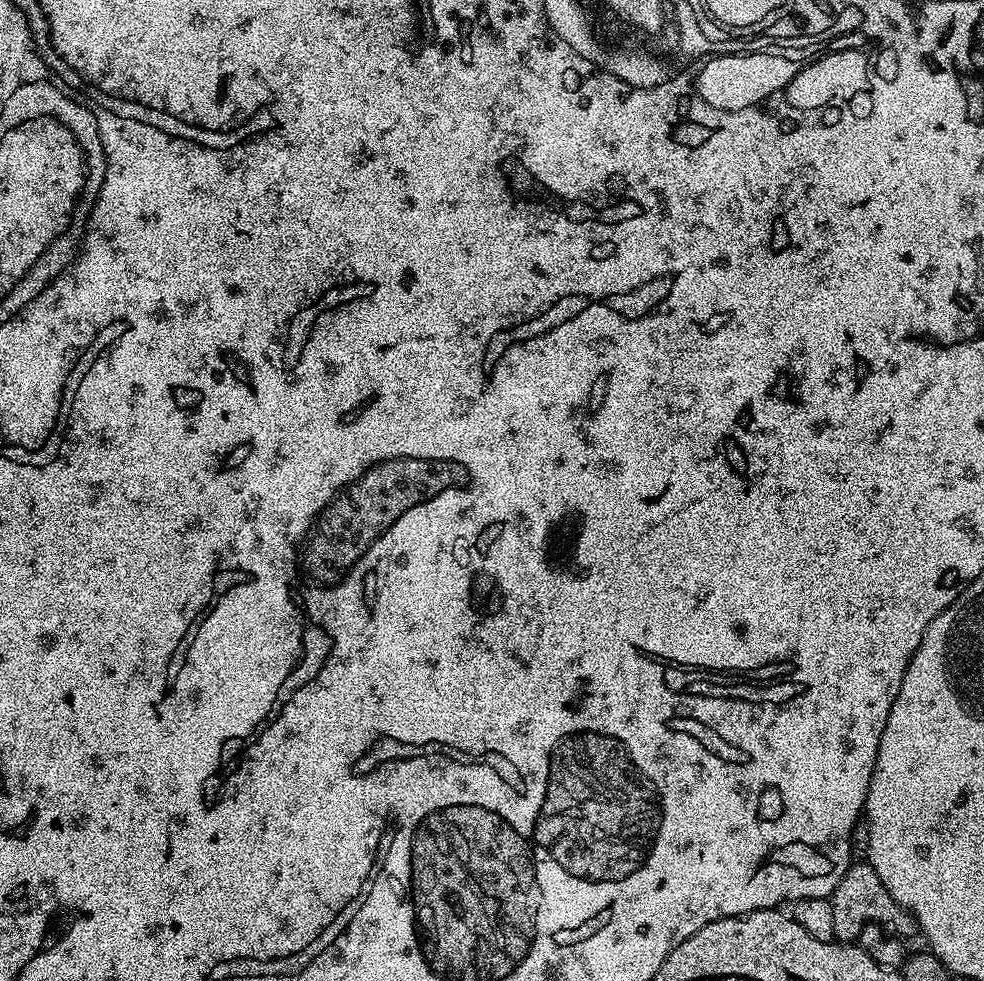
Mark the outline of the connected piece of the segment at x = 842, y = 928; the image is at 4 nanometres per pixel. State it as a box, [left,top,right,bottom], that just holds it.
[830,862,917,941]

